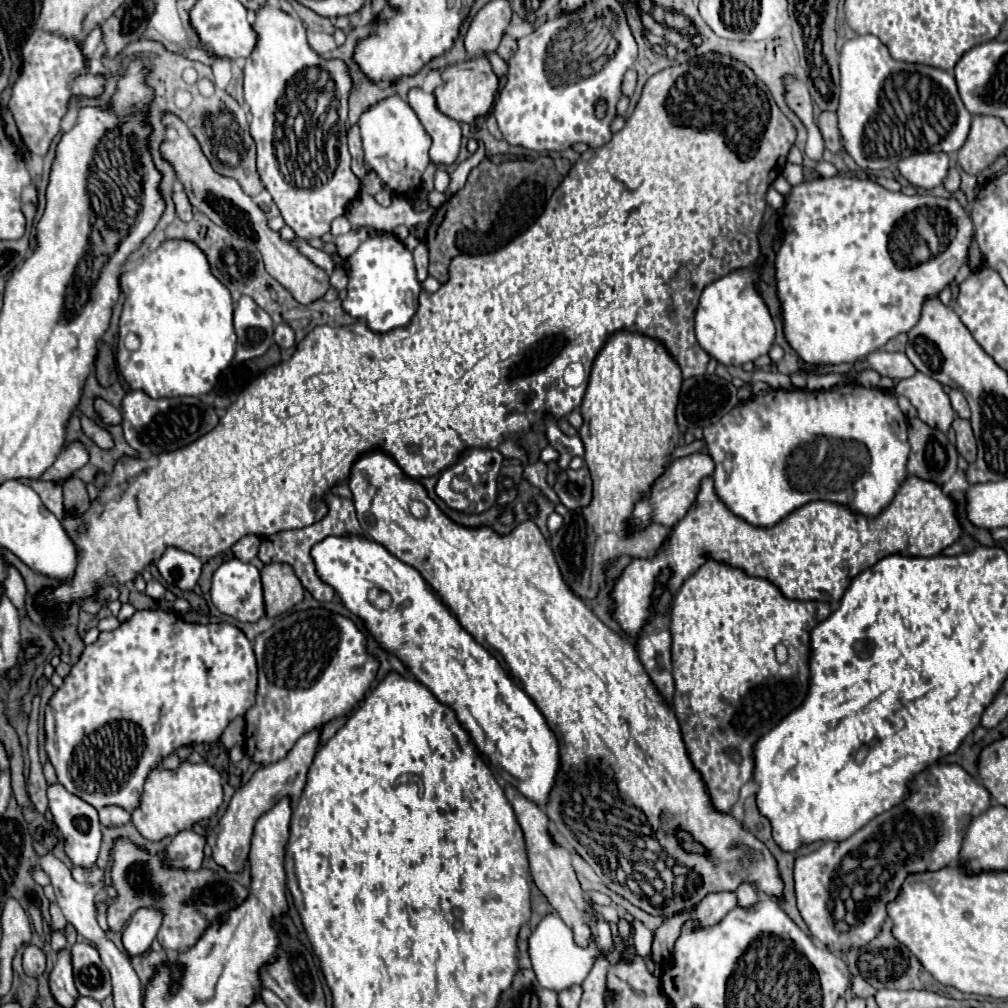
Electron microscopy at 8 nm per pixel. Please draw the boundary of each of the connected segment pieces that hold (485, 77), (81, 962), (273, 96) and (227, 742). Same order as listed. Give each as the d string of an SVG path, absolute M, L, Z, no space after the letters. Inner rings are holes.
M470 58L460 64L452 64L442 72L442 84L434 90L436 106L442 114L450 116L456 122L474 122L478 116L486 116L492 108L494 96L498 90L498 76L492 72L492 66L486 58Z
M82 942L82 944L74 944L70 950L72 950L74 982L78 994L102 1002L108 994L112 994L112 984L110 984L110 972L102 964L96 946Z
M262 6L256 14L256 22L254 22L254 30L258 34L258 44L254 48L254 52L246 58L246 66L244 66L244 102L250 106L250 136L256 142L256 166L258 166L258 174L260 180L264 182L266 190L270 192L272 200L276 202L284 222L304 240L312 240L312 238L320 238L322 234L330 232L330 224L334 218L342 216L346 206L358 198L360 192L360 180L356 180L354 172L350 170L350 152L346 146L346 130L348 130L348 96L352 90L352 78L350 78L350 70L342 60L324 60L320 58L308 44L306 40L306 28L300 20L294 20L290 14L276 10L274 6ZM296 120L302 120L302 130L296 132Z
M234 718L222 734L222 744L226 750L244 742L244 718Z

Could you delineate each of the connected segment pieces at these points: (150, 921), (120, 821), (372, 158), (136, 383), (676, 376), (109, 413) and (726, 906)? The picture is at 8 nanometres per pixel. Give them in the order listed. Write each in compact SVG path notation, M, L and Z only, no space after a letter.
M140 908L132 916L132 920L128 922L128 926L124 928L124 934L122 934L122 942L130 956L140 956L150 948L152 940L156 938L156 934L160 930L162 918L164 916L160 916L160 912L156 912L156 908Z
M118 806L102 808L98 814L100 814L102 826L124 826L124 824L130 822L130 814L124 808L118 808Z
M398 94L388 96L380 102L376 102L372 108L368 108L360 120L358 120L362 142L364 142L364 154L366 164L370 170L374 170L382 182L386 184L388 192L408 196L422 184L422 172L430 164L430 136L424 132L418 116L408 106L406 100L402 100Z
M166 240L146 254L134 270L122 272L120 284L122 292L126 292L126 300L120 316L116 364L130 388L144 390L152 398L208 394L220 372L226 370L234 358L236 334L232 326L234 304L230 292L212 276L204 252L188 240Z
M622 330L612 334L594 360L588 390L580 406L584 424L578 430L578 436L584 444L584 462L592 476L592 504L588 504L588 508L568 512L564 516L562 528L558 528L550 538L550 546L556 556L558 568L564 576L564 582L582 600L596 598L598 590L606 582L606 566L610 560L616 560L620 556L650 560L666 540L668 530L656 522L648 524L642 530L626 530L636 502L640 502L650 492L656 478L664 474L664 470L672 462L672 452L678 446L680 430L676 424L676 404L680 384L682 372L678 364L672 360L672 356L666 352L666 348L658 340L634 332Z
M96 400L96 412L102 416L102 420L106 422L106 424L120 424L122 422L122 416L120 416L120 412L114 408L114 406L110 406L108 402L104 402L104 400Z
M712 892L712 896L704 896L704 900L698 904L694 918L702 926L710 926L720 922L736 904L736 892Z

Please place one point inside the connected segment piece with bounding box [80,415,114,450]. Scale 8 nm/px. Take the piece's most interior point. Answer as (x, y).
(99, 434)

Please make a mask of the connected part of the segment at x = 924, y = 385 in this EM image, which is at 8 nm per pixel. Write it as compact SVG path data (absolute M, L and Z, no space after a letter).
M916 372L914 376L904 378L896 384L896 394L902 394L912 402L922 422L936 426L942 432L948 432L948 428L952 426L954 412L948 394L944 392L938 380L932 380L930 376Z

